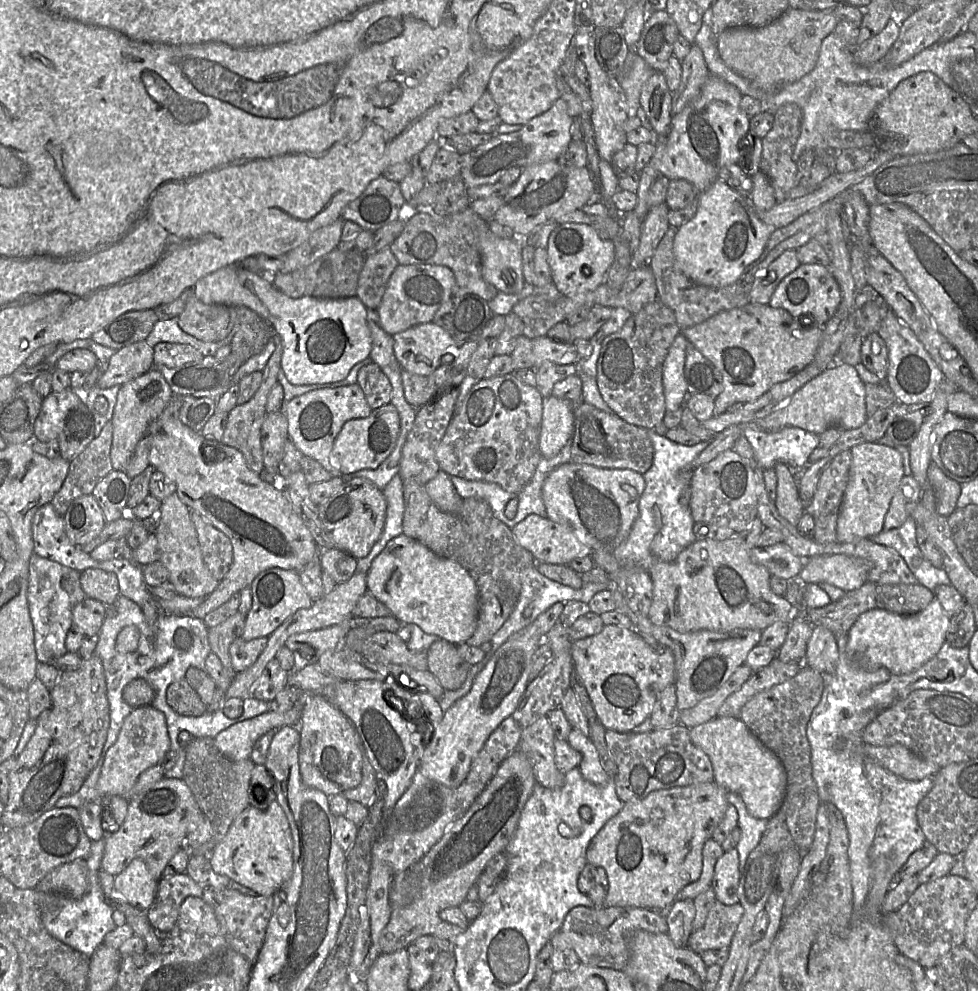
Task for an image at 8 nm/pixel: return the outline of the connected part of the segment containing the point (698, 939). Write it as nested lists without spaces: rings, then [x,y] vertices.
[[[716,900],[709,910],[704,926],[691,933],[688,946],[700,954],[706,950],[729,947],[743,914],[744,908],[740,902],[726,905]]]

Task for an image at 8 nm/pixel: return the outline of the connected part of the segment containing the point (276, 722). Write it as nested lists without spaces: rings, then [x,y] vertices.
[[[300,703],[279,713],[273,709],[252,719],[233,724],[221,731],[213,740],[223,755],[233,761],[250,758],[256,741],[269,731],[283,726],[298,726],[302,713]]]

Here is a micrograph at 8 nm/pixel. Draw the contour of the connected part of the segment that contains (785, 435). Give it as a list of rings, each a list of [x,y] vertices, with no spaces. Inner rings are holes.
[[[749,423],[743,434],[754,450],[754,465],[762,469],[783,462],[793,471],[803,471],[819,444],[819,435],[793,426],[768,432]]]

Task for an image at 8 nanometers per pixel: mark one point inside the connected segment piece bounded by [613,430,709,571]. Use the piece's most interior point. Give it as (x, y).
(664, 527)

